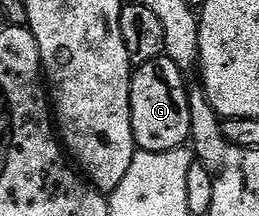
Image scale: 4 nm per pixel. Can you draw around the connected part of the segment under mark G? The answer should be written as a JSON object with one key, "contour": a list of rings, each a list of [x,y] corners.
{"contour":[[[163,54],[154,58],[146,64],[136,65],[133,81],[129,89],[131,90],[131,126],[133,127],[134,145],[142,152],[166,152],[182,147],[190,139],[191,130],[191,110],[189,109],[189,88],[187,87],[186,73],[171,62]]]}

